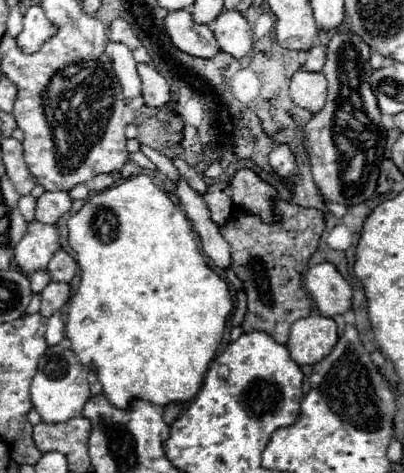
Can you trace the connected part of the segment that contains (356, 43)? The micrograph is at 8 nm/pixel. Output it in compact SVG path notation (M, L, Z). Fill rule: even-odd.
M351 31L333 33L327 45L327 63L323 67L329 81L327 103L305 125L305 147L311 161L313 181L327 203L341 203L345 207L359 205L377 189L387 131L381 123L381 109L369 85L373 75L369 57L371 47L361 35Z

